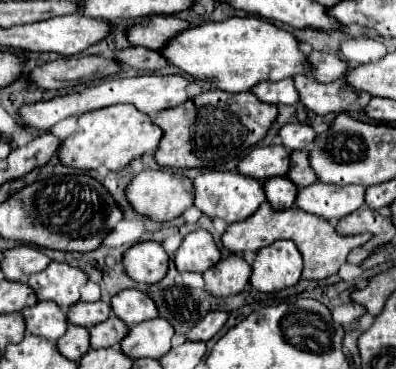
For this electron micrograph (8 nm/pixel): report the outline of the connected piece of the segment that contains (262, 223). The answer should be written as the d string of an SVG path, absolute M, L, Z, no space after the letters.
M263 203L255 215L243 219L243 221L237 221L237 223L231 223L227 227L227 231L221 235L221 241L223 241L223 247L231 253L243 253L243 251L259 251L261 247L267 247L271 245L273 241L277 239L291 239L297 249L301 251L303 255L303 279L325 279L325 277L331 277L339 271L339 267L347 261L347 255L353 247L359 247L363 245L365 241L369 241L369 235L353 235L353 237L341 237L337 231L335 231L335 225L317 217L317 215L311 215L311 213L305 213L305 211L299 211L297 207L291 207L291 209L285 209L285 211L273 211L269 203Z

